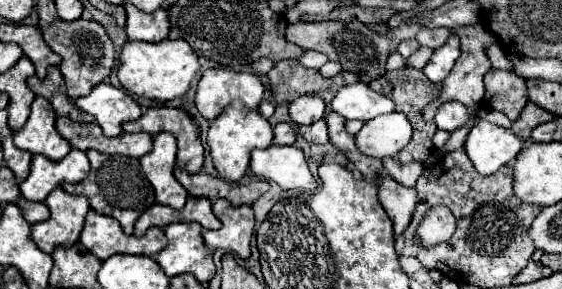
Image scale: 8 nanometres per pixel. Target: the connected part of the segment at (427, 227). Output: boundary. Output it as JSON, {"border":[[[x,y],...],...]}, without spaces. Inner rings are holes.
{"border":[[[433,207],[419,225],[419,243],[425,247],[447,241],[455,231],[455,217],[447,207]]]}

